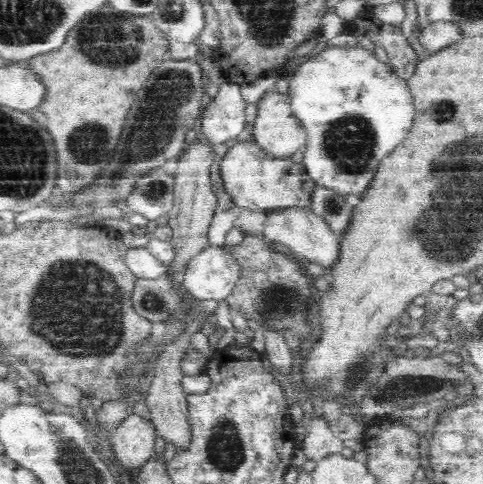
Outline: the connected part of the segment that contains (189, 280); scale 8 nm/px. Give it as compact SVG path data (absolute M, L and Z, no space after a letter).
M209 244L186 262L180 281L199 300L222 300L230 294L240 277L238 270L234 257L228 251Z

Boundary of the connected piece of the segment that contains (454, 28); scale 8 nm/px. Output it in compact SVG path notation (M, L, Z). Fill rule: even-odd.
M442 20L428 24L421 30L421 36L418 39L430 53L434 53L462 38L464 34L460 23Z

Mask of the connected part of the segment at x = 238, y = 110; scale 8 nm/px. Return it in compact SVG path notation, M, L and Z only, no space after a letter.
M224 79L200 116L199 137L210 145L230 144L244 130L245 102L241 85Z

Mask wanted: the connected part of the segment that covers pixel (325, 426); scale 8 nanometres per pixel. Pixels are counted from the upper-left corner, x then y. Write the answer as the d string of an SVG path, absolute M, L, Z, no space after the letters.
M312 420L310 430L304 435L303 446L307 459L318 462L331 453L340 453L343 448L343 441L334 437L329 424L325 420Z

